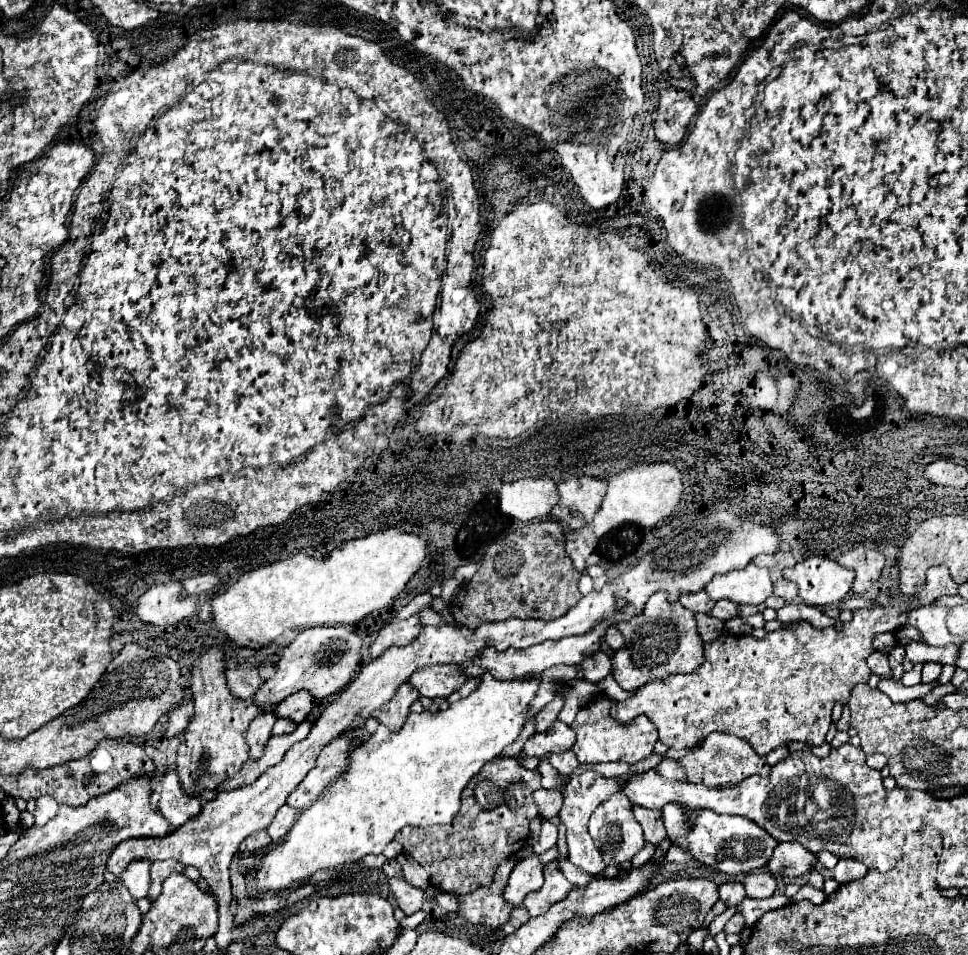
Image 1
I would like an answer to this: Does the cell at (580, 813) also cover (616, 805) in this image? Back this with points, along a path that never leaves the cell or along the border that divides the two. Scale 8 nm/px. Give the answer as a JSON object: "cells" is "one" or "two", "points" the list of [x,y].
{"cells":"two","points":[[599,803],[597,809],[590,817],[588,831],[594,843],[599,846],[607,866]]}

